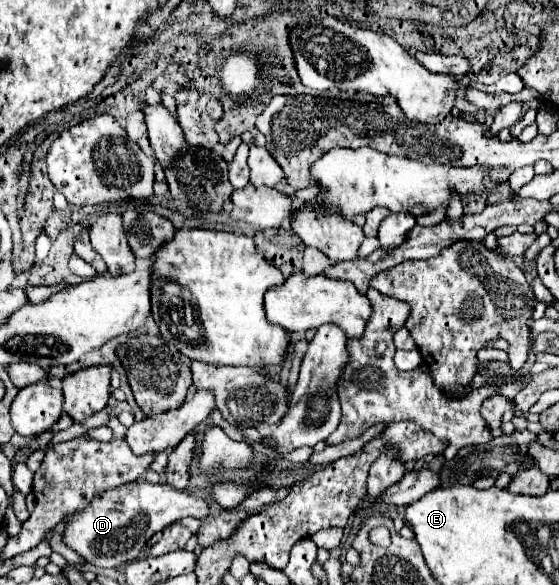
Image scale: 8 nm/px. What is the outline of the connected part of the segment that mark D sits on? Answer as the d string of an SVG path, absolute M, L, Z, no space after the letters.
M130 482L128 486L106 490L90 502L88 510L68 514L68 518L64 518L66 528L62 540L70 550L78 552L84 562L98 568L116 568L136 560L150 536L184 516L204 520L208 516L206 502L166 482Z

